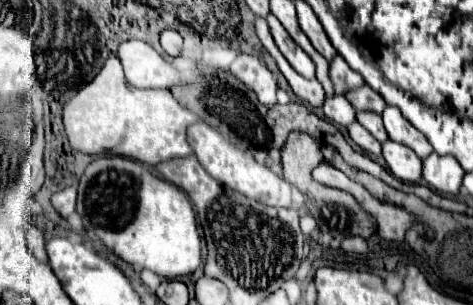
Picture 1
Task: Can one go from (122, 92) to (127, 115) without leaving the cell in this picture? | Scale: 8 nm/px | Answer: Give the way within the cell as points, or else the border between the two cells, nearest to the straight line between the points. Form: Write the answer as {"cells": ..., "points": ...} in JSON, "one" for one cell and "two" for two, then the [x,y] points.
{"cells":"one","points":[[122,104]]}

